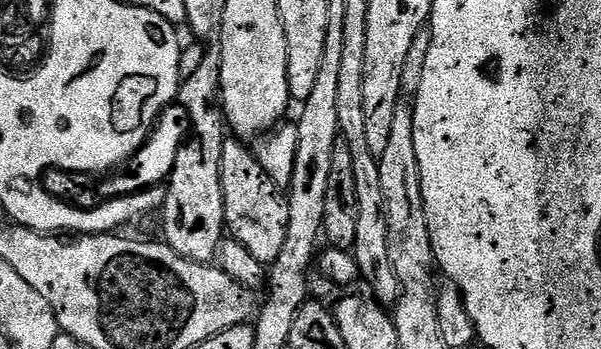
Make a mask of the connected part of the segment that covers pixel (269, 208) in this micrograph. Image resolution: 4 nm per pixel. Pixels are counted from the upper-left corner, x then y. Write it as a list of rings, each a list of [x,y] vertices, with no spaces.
[[[230,136],[222,143],[220,152],[220,184],[224,192],[224,212],[226,230],[229,237],[235,238],[248,253],[264,264],[273,264],[280,256],[280,247],[288,233],[289,197],[283,187],[277,186],[264,172],[258,162],[258,155],[250,150],[245,141],[237,136]]]

